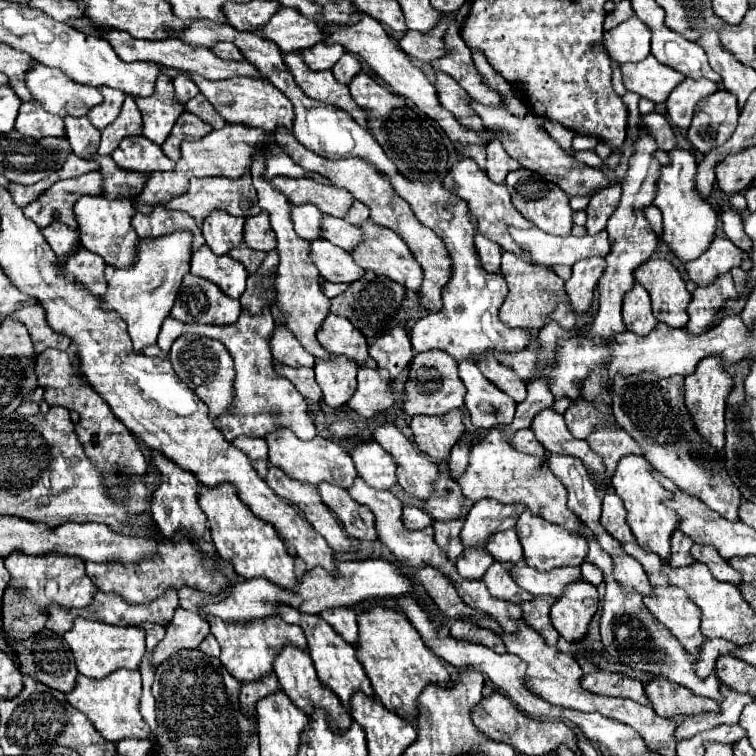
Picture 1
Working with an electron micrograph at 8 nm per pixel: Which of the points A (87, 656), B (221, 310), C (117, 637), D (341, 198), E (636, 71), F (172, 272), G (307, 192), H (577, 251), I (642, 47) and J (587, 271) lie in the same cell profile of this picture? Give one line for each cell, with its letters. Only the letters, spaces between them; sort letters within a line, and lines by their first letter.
A C
B
D G
E
F
H
I
J

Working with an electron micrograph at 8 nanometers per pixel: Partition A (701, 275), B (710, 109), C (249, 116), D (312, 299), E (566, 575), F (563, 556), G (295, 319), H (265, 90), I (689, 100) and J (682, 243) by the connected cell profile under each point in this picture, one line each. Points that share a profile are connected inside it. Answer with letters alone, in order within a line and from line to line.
A
B
C H
D G
E
F
I
J

